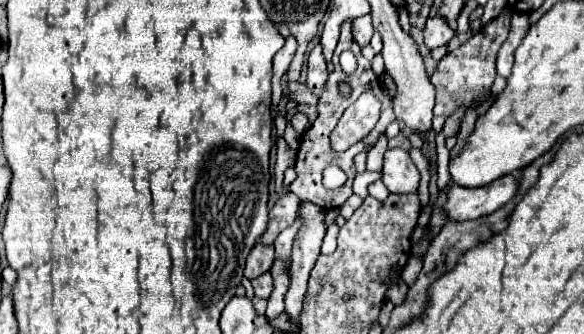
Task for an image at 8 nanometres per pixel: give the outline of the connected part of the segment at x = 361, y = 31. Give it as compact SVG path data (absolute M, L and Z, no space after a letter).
M361 16L353 20L353 36L361 48L369 46L371 36L373 36L373 26L371 26L371 16Z

